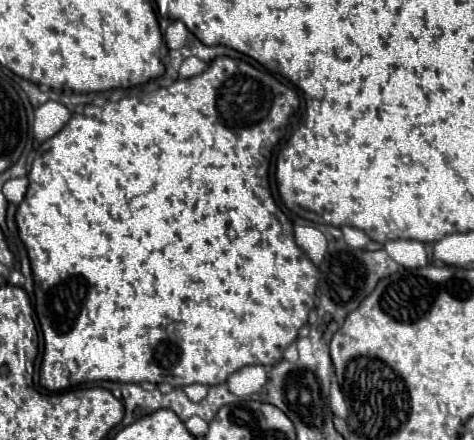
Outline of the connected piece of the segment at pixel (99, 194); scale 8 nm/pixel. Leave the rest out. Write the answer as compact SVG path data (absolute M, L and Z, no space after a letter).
M216 57L204 73L190 79L178 79L170 87L160 87L140 97L124 97L102 107L86 105L82 113L72 115L60 133L40 145L44 151L34 159L28 173L30 185L18 207L16 223L34 273L34 307L44 335L44 359L40 367L40 385L44 389L64 391L72 383L104 379L118 383L168 383L172 387L186 387L192 383L220 385L246 365L276 365L282 361L284 349L296 341L298 329L308 323L320 277L318 267L296 245L292 223L274 203L268 187L268 161L274 145L284 135L288 117L294 109L298 109L298 95L294 89L240 59Z

